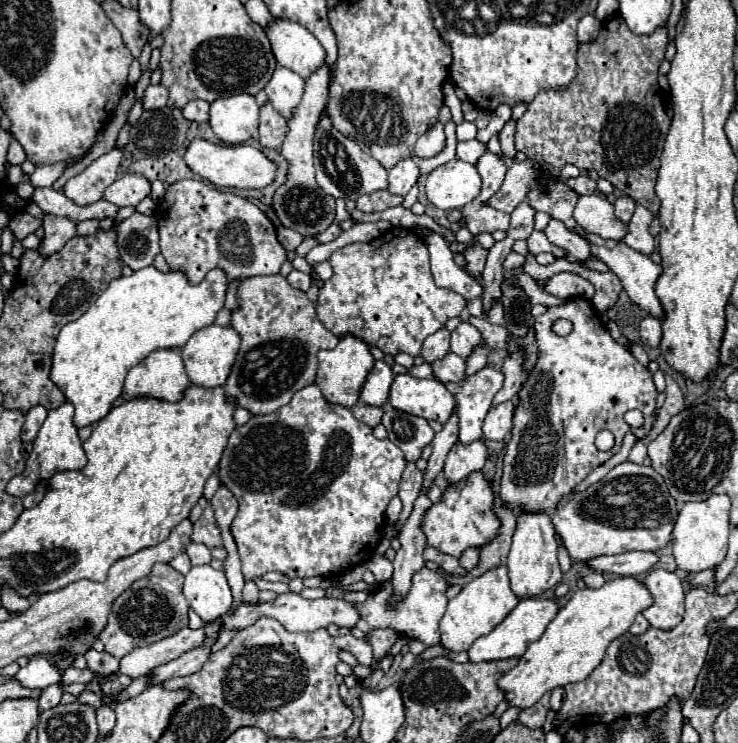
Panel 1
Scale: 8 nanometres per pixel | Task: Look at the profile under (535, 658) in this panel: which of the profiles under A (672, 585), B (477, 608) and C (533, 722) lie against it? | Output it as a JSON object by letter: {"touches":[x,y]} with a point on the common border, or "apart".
{"A":{"touches":[649,593]},"B":"apart","C":{"touches":[536,701]}}

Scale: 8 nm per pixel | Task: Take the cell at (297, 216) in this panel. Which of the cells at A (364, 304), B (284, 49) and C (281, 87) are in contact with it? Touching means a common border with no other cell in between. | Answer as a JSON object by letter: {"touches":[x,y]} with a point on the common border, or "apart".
{"A":"apart","B":{"touches":[315,70]},"C":{"touches":[299,102]}}

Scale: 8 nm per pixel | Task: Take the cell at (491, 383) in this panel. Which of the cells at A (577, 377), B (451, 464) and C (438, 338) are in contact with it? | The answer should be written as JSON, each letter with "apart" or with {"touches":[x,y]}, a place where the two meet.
{"A":"apart","B":{"touches":[470,442]},"C":"apart"}

